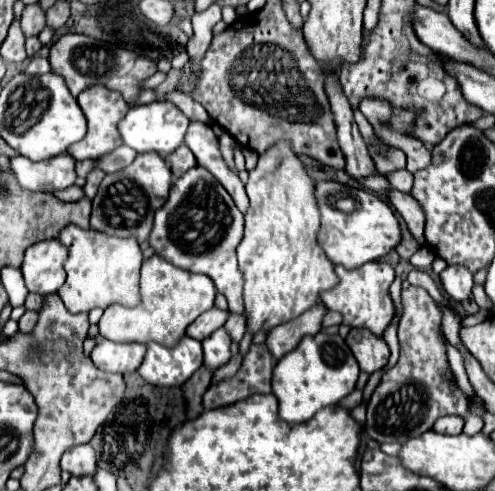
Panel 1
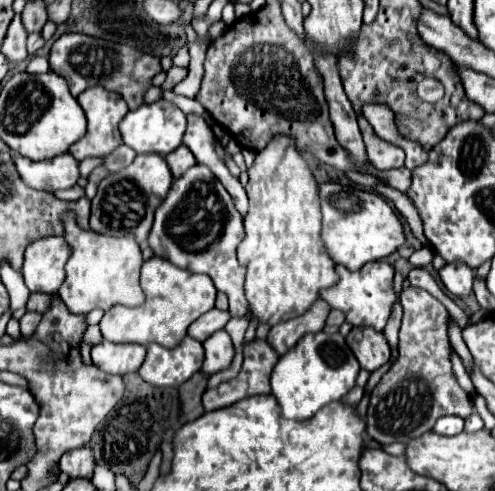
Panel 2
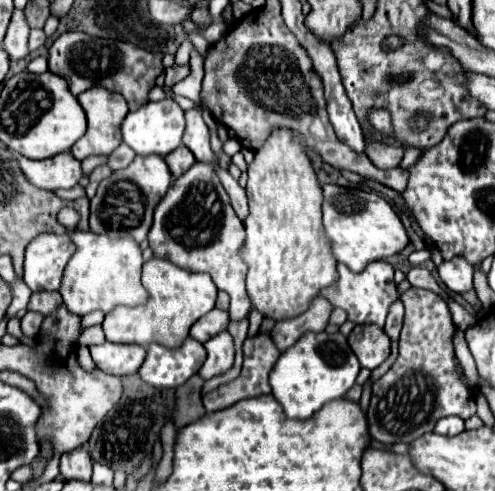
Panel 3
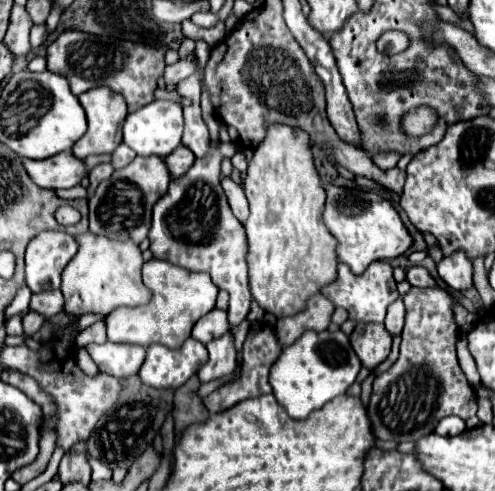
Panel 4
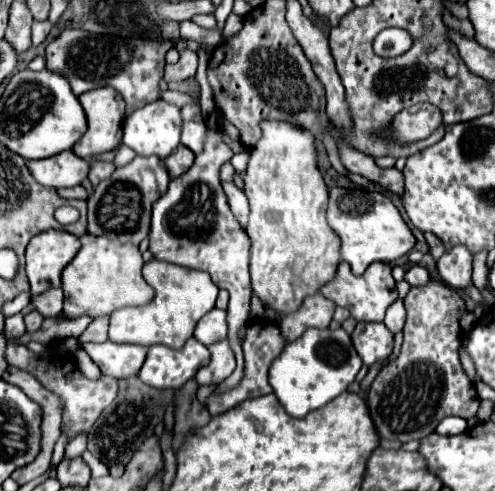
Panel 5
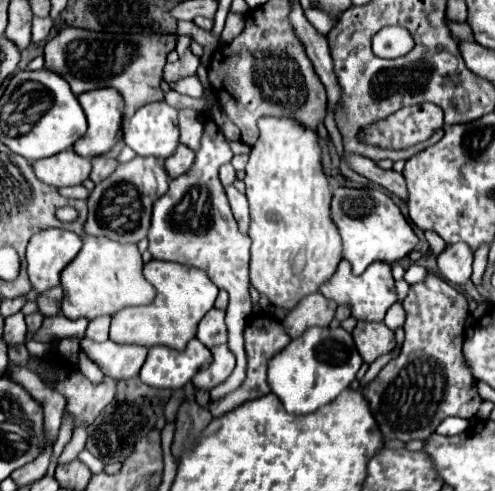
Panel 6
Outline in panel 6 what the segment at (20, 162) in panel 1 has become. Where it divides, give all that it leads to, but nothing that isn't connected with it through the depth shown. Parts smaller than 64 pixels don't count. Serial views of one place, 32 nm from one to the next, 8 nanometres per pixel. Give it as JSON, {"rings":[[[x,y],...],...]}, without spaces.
{"rings":[[[64,150],[56,156],[36,160],[32,164],[32,168],[34,168],[36,178],[40,182],[56,186],[56,188],[82,184],[88,178],[90,170],[92,170],[90,160],[76,156],[74,150]]]}

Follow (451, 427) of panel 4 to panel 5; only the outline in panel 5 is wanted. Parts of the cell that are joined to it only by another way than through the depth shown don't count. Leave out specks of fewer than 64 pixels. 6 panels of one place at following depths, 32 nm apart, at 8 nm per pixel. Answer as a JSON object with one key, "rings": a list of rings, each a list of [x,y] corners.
{"rings":[[[448,416],[448,418],[444,418],[444,420],[438,424],[436,432],[438,432],[438,434],[442,434],[442,436],[454,436],[454,434],[464,432],[466,428],[468,428],[468,424],[466,424],[466,420],[464,420],[464,418]]]}

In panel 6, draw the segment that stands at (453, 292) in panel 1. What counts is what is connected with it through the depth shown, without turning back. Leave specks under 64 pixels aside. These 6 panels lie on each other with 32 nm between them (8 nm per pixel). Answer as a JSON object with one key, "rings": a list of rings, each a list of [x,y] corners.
{"rings":[[[452,244],[446,248],[438,256],[438,270],[446,282],[454,286],[466,284],[472,274],[472,250],[468,244]]]}

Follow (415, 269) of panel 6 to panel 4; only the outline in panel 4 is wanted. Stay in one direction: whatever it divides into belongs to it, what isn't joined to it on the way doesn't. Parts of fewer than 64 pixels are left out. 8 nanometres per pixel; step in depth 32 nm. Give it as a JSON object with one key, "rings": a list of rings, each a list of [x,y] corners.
{"rings":[[[412,266],[406,274],[406,280],[412,284],[412,286],[418,286],[418,288],[438,288],[436,280],[430,276],[430,272],[422,266]]]}

